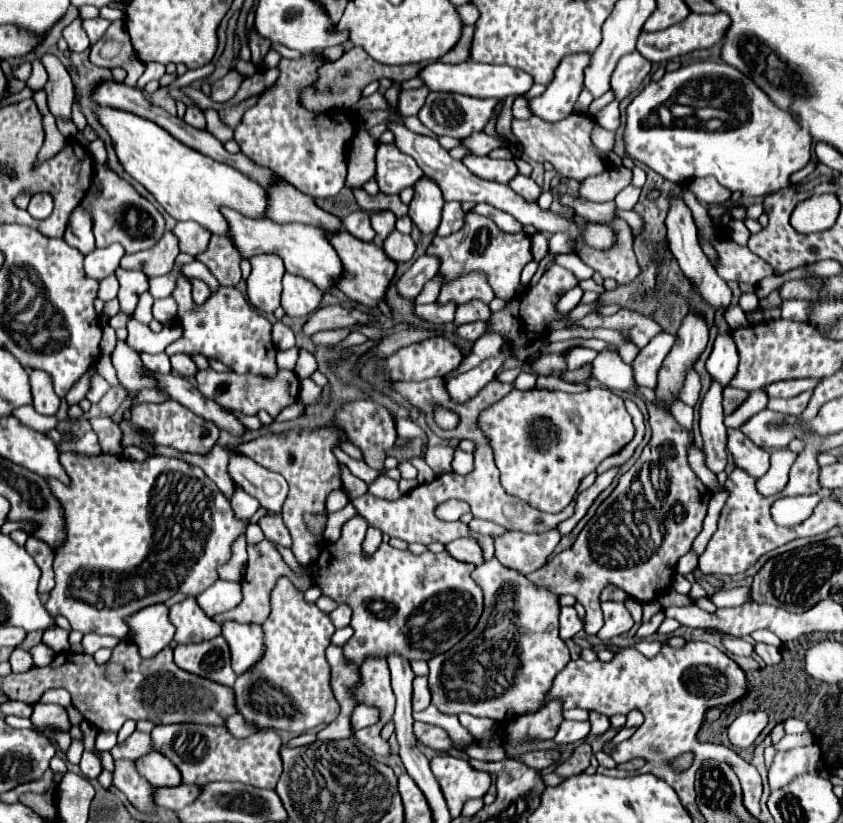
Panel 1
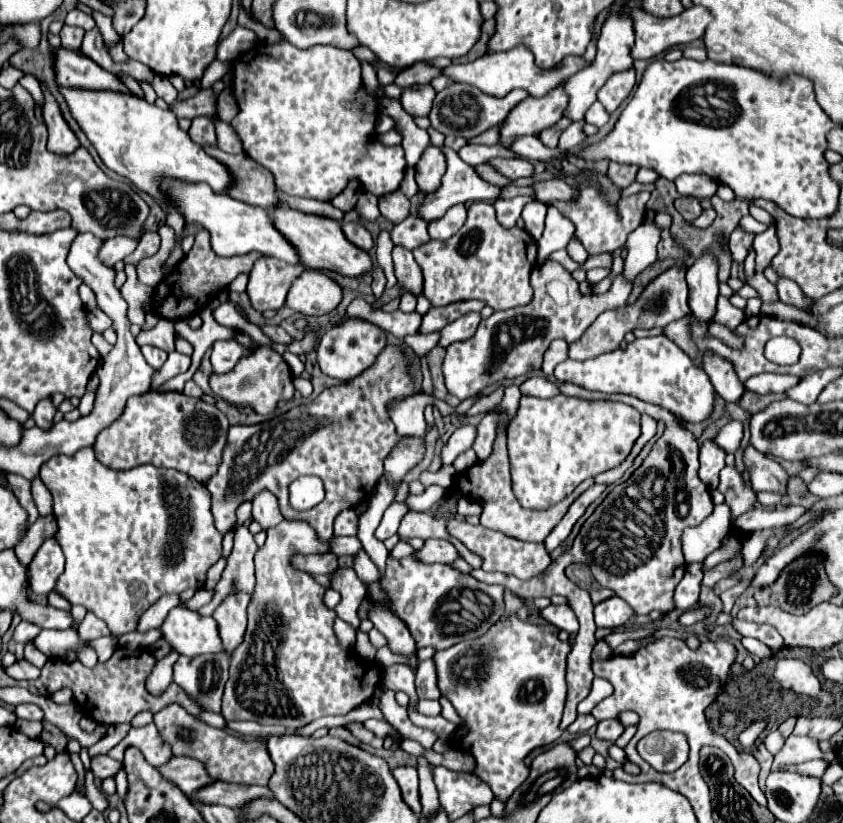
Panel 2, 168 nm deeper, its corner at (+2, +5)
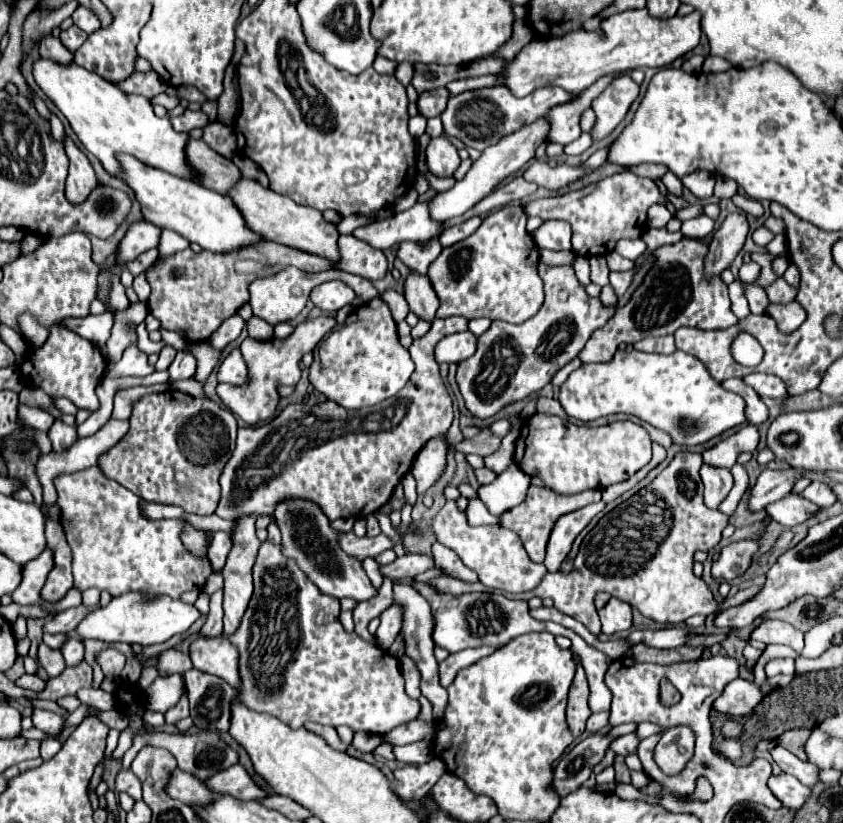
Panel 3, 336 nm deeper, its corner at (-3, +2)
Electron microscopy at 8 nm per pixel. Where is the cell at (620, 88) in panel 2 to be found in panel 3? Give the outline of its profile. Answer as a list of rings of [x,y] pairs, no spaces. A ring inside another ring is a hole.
[[[619,75],[613,79],[607,89],[593,99],[591,109],[595,111],[595,125],[591,129],[593,143],[611,135],[611,131],[625,119],[631,103],[639,95],[639,85],[629,75]]]

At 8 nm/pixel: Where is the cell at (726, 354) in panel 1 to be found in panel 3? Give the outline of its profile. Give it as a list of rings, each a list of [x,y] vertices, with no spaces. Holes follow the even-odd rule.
[[[723,381],[721,385],[745,399],[745,403],[747,403],[745,413],[747,413],[747,419],[751,425],[761,425],[769,419],[769,409],[761,401],[761,397],[753,391],[753,387],[747,387],[743,381]]]

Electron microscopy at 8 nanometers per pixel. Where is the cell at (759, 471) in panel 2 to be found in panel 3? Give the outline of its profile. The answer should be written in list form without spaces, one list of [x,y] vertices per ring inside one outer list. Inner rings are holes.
[[[789,493],[785,495],[781,501],[777,503],[771,503],[767,507],[767,513],[773,521],[781,523],[783,527],[795,527],[795,525],[801,525],[805,523],[807,519],[811,519],[811,515],[815,515],[819,511],[817,505],[809,503],[807,499],[795,495],[795,493]]]

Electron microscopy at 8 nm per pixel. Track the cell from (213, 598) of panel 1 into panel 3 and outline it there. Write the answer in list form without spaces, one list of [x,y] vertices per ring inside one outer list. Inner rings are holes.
[[[125,593],[119,597],[113,597],[107,607],[101,607],[93,611],[89,617],[85,617],[77,633],[85,639],[101,639],[109,643],[129,643],[129,645],[157,645],[169,641],[173,635],[185,633],[195,621],[199,619],[199,611],[193,605],[187,605],[183,601],[175,601],[169,597],[155,595],[147,599],[143,593]]]

